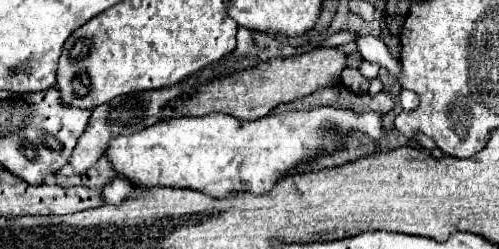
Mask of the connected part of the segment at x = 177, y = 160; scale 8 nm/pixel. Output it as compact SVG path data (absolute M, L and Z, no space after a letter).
M329 106L307 112L277 112L251 122L237 122L237 118L219 112L201 118L181 116L157 122L129 136L113 138L105 150L105 158L119 176L141 188L189 188L211 198L227 198L233 192L261 194L277 178L309 158L335 152L343 138L331 138L331 132L343 130L361 130L379 140L383 136L381 116L373 112L355 114Z

